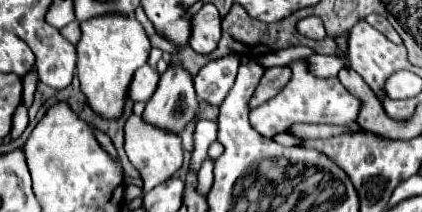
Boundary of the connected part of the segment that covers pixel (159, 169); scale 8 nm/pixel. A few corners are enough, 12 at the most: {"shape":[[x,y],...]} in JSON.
{"shape":[[139,115],[125,123],[125,151],[143,191],[183,165],[177,133]]}

